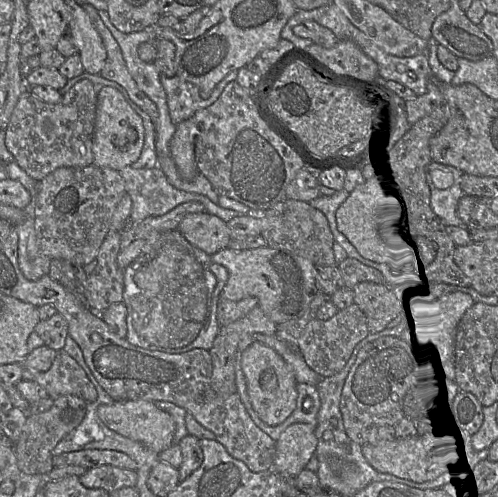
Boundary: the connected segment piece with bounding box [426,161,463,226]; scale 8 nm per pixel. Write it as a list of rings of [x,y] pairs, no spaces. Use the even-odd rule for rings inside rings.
[[[431,161],[426,167],[426,180],[430,187],[431,197],[430,205],[433,212],[440,217],[446,226],[461,226],[462,221],[457,215],[457,205],[462,197],[461,190],[462,172],[457,168]],[[434,170],[450,172],[453,175],[453,185],[447,189],[439,189],[432,181],[431,175]]]

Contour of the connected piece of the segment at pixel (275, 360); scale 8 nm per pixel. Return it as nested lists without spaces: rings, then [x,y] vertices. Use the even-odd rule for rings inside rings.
[[[254,341],[241,354],[241,368],[249,399],[258,417],[269,426],[283,423],[295,410],[298,397],[297,381],[291,366],[275,350]]]

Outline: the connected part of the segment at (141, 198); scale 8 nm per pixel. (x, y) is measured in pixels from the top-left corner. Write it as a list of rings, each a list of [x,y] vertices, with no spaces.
[[[126,166],[119,172],[124,179],[126,193],[129,194],[132,201],[130,223],[139,223],[150,216],[162,216],[173,210],[176,206],[190,201],[201,202],[204,205],[206,212],[218,216],[225,222],[241,215],[239,212],[220,207],[218,204],[213,203],[205,195],[175,188],[169,183],[167,177],[159,167],[151,169],[134,169],[131,166]]]

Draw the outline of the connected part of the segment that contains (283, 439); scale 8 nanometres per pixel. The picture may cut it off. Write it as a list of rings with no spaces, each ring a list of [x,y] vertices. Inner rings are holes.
[[[294,423],[276,441],[273,470],[282,476],[296,477],[315,454],[318,440],[308,424]]]

